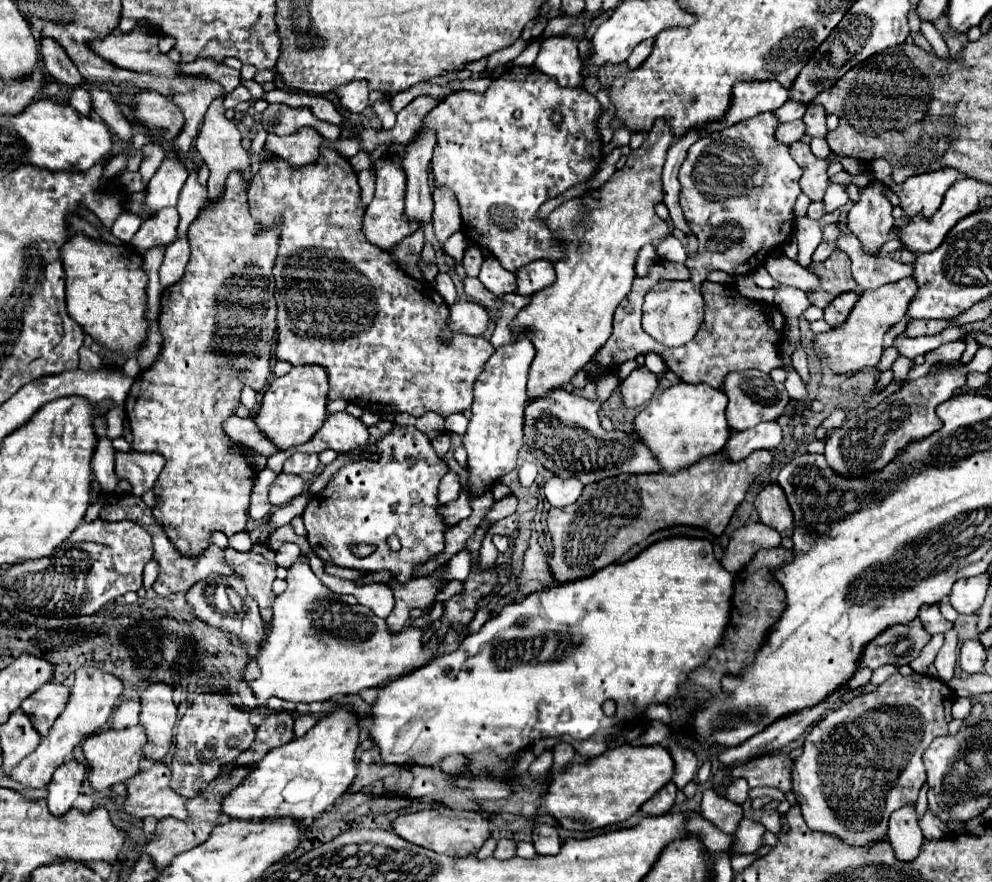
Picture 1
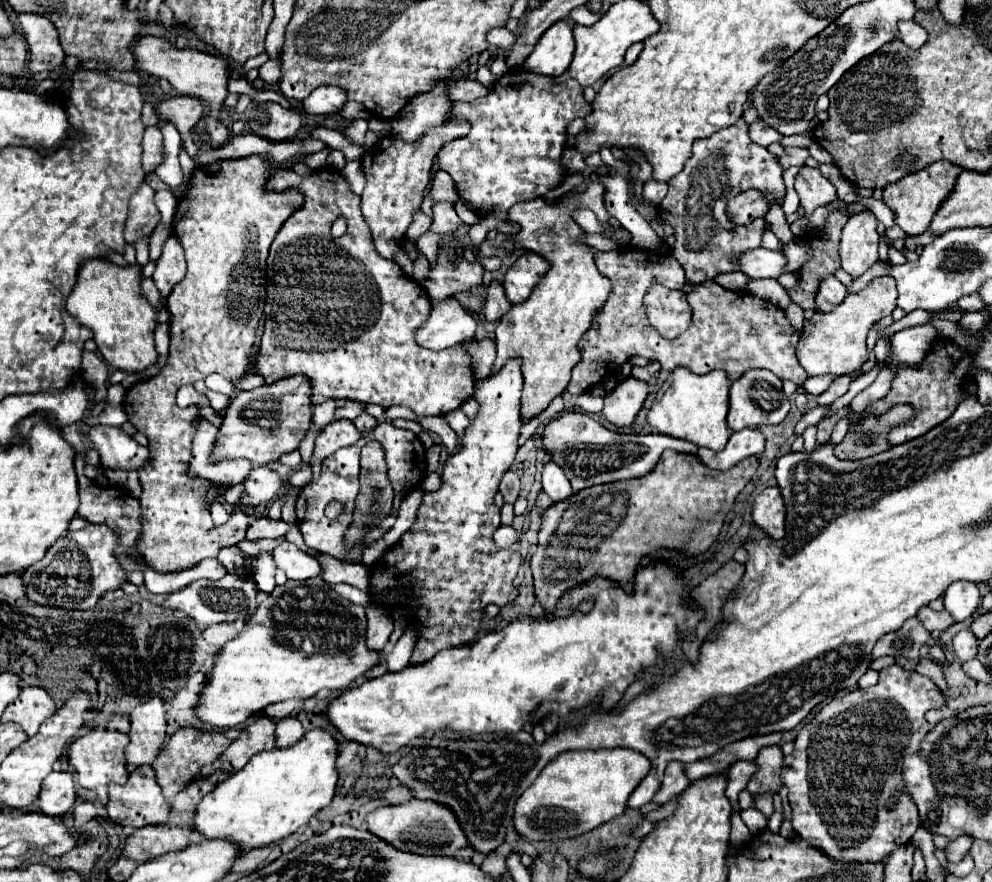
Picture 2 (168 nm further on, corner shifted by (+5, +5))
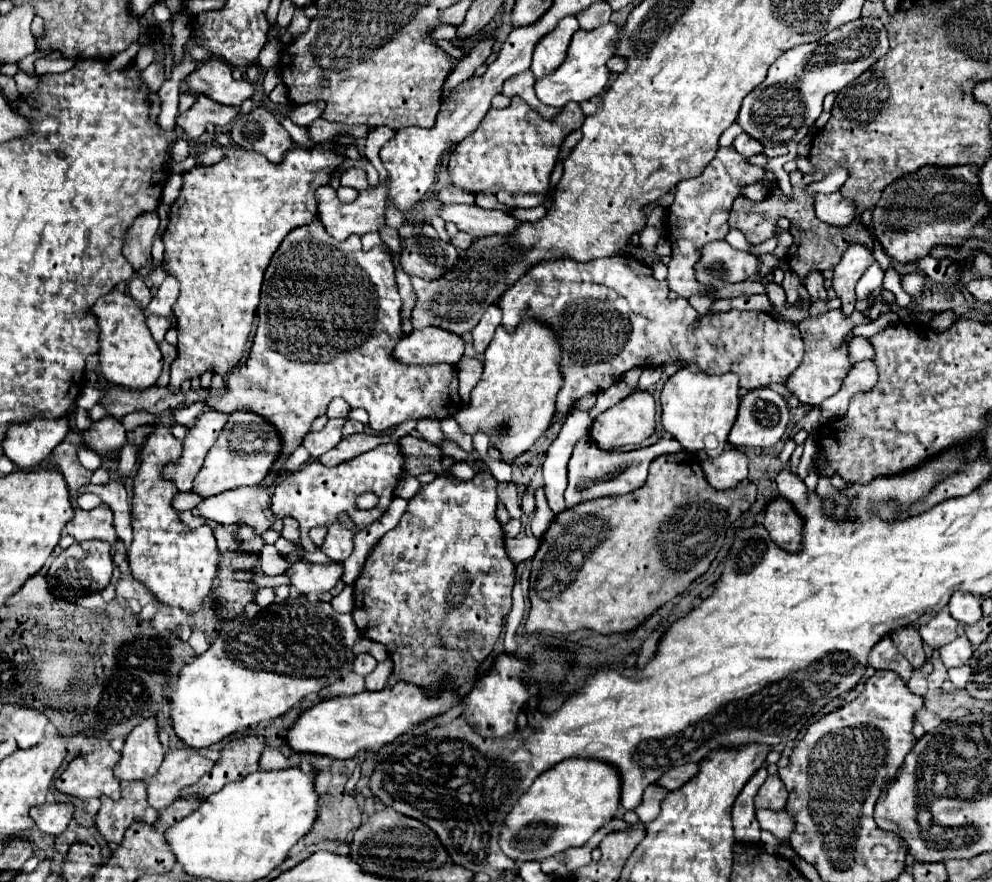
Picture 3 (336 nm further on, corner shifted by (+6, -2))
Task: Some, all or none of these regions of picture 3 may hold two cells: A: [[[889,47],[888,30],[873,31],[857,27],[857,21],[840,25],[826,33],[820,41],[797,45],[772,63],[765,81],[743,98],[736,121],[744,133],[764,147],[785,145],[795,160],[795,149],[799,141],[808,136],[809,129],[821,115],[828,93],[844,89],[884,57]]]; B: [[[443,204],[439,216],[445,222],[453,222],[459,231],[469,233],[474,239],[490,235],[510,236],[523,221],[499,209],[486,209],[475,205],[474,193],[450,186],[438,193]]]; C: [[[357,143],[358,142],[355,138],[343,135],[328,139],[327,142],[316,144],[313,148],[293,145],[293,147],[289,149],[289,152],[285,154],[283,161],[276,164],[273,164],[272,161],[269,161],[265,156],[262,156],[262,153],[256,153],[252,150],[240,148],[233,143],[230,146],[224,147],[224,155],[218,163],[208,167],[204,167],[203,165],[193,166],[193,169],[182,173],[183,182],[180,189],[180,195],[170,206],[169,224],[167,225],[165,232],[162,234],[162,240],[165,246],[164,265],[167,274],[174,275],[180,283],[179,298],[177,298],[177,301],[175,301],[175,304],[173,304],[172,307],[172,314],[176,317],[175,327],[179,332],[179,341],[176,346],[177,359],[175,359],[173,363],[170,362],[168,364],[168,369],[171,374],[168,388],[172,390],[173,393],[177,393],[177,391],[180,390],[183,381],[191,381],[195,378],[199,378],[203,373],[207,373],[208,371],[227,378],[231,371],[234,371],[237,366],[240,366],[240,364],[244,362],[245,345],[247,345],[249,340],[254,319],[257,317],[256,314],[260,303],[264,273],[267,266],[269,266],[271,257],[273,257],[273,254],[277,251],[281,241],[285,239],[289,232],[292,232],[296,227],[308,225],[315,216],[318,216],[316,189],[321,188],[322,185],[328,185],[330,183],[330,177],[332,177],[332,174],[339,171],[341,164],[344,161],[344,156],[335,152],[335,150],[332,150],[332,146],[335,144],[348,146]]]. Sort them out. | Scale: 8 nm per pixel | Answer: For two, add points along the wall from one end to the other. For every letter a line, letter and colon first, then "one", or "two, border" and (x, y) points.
A: one
B: two, border (443, 205), (458, 203), (474, 205)
C: one

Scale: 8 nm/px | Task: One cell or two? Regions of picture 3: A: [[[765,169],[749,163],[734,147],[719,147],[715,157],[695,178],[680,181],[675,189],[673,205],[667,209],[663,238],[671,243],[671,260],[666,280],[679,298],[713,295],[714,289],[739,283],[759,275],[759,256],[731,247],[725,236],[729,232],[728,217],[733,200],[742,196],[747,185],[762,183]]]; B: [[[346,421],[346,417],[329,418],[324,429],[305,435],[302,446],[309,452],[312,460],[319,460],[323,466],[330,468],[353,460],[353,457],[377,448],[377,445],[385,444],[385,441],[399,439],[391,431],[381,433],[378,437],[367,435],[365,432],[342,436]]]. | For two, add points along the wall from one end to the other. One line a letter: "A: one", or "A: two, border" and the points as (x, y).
A: two, border (724, 240), (705, 244), (699, 250), (700, 258), (694, 267), (697, 281), (713, 289)
B: two, border (342, 436), (338, 442), (325, 451), (318, 459)

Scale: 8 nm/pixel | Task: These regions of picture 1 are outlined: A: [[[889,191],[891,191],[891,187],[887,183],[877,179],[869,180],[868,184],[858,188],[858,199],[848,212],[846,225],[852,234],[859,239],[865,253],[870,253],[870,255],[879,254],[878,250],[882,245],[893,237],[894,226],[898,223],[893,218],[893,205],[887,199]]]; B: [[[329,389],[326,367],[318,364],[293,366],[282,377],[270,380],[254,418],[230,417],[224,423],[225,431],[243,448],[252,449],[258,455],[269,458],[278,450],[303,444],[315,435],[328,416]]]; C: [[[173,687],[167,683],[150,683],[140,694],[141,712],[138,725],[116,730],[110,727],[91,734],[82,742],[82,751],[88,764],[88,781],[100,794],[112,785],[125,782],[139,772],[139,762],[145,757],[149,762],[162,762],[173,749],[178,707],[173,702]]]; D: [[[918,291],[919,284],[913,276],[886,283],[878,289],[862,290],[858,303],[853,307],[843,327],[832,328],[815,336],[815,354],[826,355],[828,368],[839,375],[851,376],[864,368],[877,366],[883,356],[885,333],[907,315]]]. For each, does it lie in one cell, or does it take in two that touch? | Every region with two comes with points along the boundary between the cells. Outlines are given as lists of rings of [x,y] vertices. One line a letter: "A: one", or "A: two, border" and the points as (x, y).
A: one
B: two, border (254, 418), (254, 423), (278, 449)
C: two, border (139, 723), (146, 737), (146, 742), (142, 747), (144, 756)
D: one

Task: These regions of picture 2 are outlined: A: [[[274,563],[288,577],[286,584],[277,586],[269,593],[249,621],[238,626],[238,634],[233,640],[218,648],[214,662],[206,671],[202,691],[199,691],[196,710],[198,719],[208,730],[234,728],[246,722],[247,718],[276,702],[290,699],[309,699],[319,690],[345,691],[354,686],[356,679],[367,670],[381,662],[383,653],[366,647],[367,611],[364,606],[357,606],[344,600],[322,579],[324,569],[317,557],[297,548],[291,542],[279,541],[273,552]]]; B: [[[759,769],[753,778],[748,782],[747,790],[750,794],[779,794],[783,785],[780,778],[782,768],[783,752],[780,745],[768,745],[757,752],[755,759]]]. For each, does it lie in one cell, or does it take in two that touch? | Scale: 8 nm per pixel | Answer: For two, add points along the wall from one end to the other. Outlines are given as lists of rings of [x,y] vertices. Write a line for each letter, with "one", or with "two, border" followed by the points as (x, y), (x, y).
A: two, border (320, 577), (309, 577), (304, 581), (288, 581)
B: one

